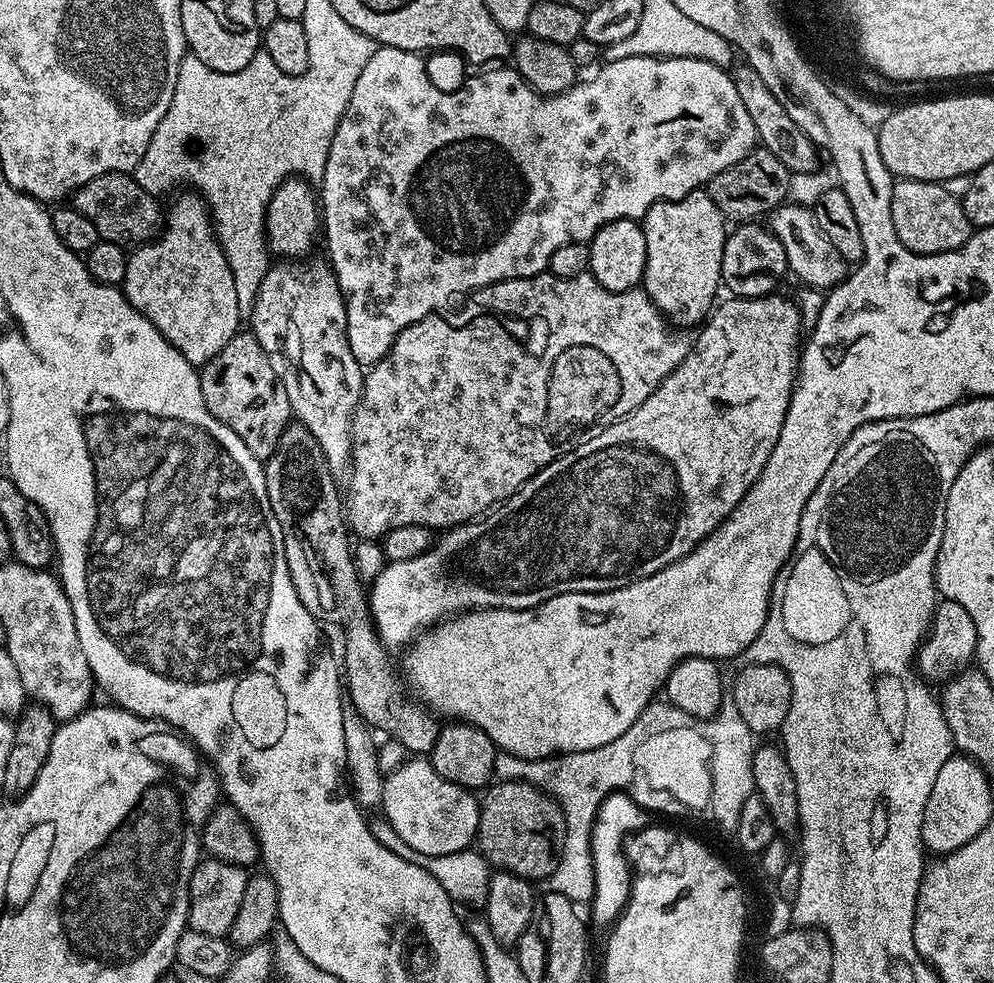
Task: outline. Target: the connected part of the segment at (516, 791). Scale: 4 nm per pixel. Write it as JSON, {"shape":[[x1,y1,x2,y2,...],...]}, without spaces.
{"shape":[[500,780,483,793,476,840,479,853,493,869,504,869,529,882,547,881,560,860,565,838,566,818,560,804,541,788,524,780]]}

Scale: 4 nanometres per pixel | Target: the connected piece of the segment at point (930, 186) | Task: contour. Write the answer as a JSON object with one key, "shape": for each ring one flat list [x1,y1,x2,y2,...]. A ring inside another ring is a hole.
{"shape":[[897,179,893,183,890,218,894,218,894,230,902,246,929,256,961,248,972,237,974,225,966,218,961,197,948,188,934,180]]}

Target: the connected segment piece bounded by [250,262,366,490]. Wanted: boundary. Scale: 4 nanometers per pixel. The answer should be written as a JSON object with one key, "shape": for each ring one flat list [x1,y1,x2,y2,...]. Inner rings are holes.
{"shape":[[321,262,321,264,308,264,305,268,269,267,266,278,262,278,262,286,258,290,258,298,252,307,250,323,252,323,252,325,250,325,250,331,252,335,258,338,262,350,266,350,268,355,273,358,279,358,279,356,281,356,281,358,292,367,292,372,286,372,286,370,280,372,280,381,286,390,286,398,292,407,293,417,295,417,302,426,306,426,306,430,310,430,310,434,314,434,318,446,322,446,322,454,326,458,326,466,330,466,330,474,334,478,336,487,341,490,347,489,350,478,352,477,352,419,356,413,358,402,362,398,366,372,361,364,354,358,354,350,350,350,350,342,346,334,346,302,344,301,344,295,338,286,336,275,332,272,331,267,324,262]]}

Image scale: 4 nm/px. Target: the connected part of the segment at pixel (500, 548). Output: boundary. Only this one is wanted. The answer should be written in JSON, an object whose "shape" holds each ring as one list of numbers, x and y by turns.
{"shape":[[771,294,752,299,728,298,725,304,717,303,714,311,707,317,706,323,699,329,700,337,695,337,688,357,662,381,658,390,650,394,650,398,646,398,646,402,642,402,642,406,638,406,633,412,614,421,613,424,605,424,603,428,593,431,584,438,589,440,581,439,575,446,569,447,558,459,547,464,538,474,534,474,534,478,527,480,510,499,505,500,491,514,447,529,432,548,426,550,426,554,418,554,418,558,410,558,406,562,385,563,383,565,385,568,377,574,372,588,370,584,368,597,372,623,375,624,376,633,380,636,385,649,400,647,403,649,440,621,469,610,533,608,558,594,567,592,613,592,616,588,646,578,670,566,675,560,681,560,683,556,694,551,736,509,750,490,752,483,762,474,774,450,774,442,778,442,778,434,782,430,786,410,790,406,792,388,796,385,802,353,800,312,796,309,794,301,778,295]]}

